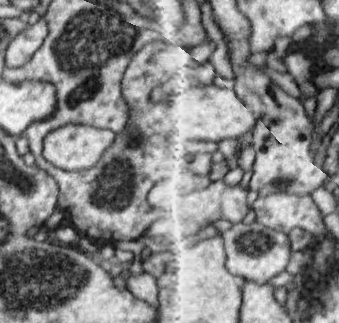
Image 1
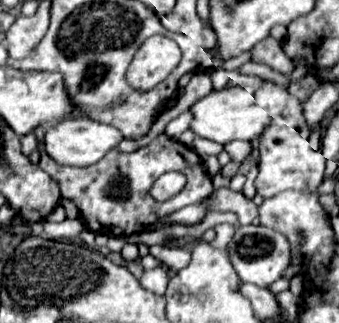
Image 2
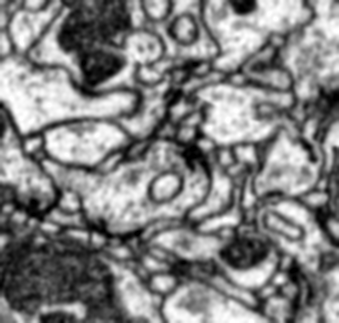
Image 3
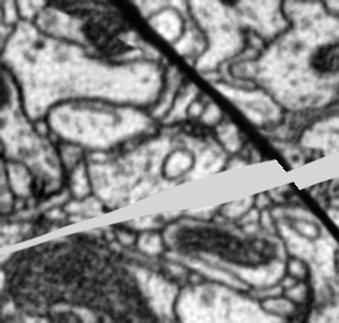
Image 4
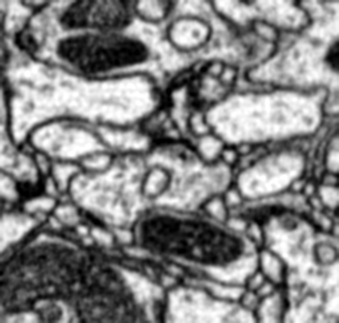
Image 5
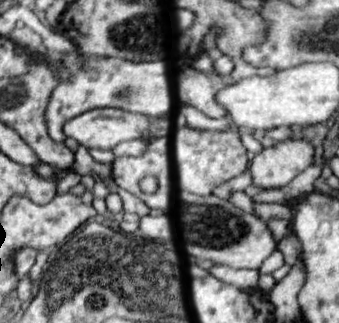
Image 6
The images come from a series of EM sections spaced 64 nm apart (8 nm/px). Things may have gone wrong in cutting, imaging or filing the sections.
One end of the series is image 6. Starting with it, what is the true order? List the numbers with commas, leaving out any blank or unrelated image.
6, 5, 4, 3, 2, 1

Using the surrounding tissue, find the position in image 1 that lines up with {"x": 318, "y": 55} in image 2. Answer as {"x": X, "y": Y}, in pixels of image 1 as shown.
{"x": 321, "y": 62}

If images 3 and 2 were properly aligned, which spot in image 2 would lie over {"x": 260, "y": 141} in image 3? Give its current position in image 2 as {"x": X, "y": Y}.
{"x": 260, "y": 138}

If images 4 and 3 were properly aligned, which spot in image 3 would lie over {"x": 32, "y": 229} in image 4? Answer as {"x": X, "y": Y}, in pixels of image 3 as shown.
{"x": 25, "y": 237}

